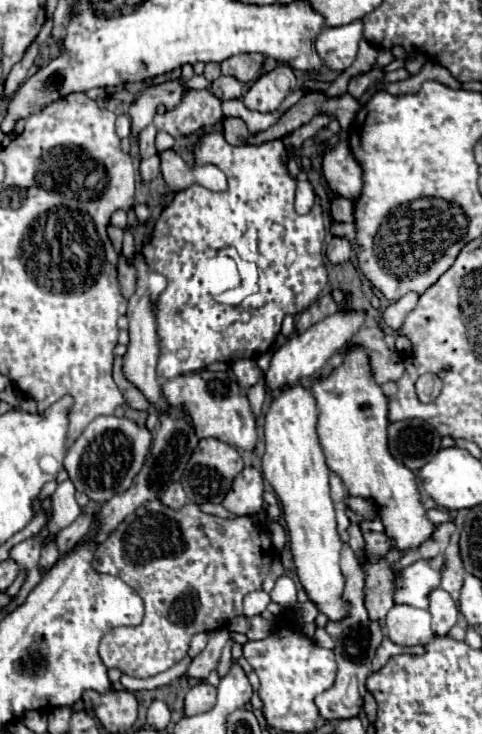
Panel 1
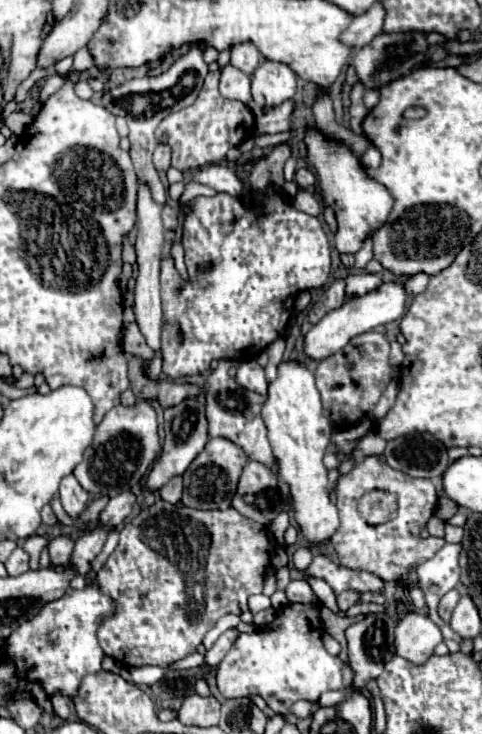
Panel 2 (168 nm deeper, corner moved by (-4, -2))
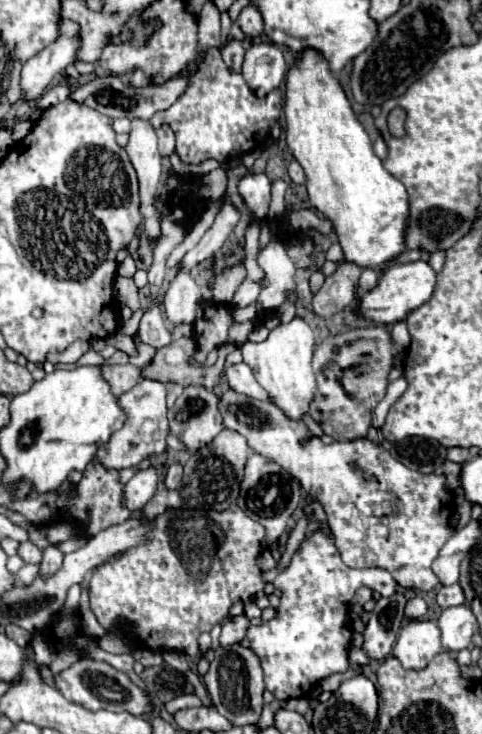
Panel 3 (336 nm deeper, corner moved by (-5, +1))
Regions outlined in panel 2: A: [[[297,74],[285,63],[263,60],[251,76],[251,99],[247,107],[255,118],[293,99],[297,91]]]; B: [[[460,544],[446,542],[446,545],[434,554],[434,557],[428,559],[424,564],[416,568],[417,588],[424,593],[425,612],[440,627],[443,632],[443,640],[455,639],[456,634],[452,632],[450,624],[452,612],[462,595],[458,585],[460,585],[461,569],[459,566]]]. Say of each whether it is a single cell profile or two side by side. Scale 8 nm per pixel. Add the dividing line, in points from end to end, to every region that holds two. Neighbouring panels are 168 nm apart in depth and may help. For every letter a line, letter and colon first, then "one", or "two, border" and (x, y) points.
A: one
B: two, border (457, 587), (448, 590), (439, 599), (437, 604), (436, 612), (447, 625)

